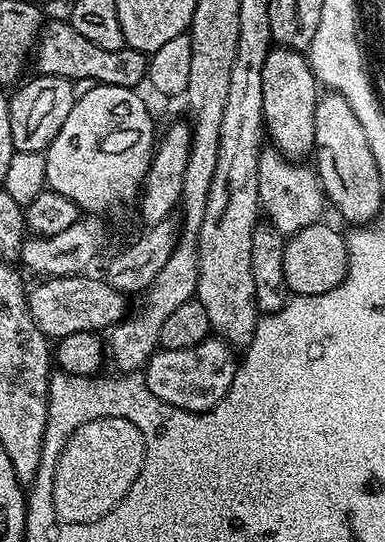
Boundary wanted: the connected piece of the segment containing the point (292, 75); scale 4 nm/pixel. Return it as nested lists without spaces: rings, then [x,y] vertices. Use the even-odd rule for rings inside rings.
[[[273,47],[262,67],[262,111],[264,127],[271,144],[283,155],[304,159],[316,148],[314,111],[318,100],[318,78],[312,72],[309,58],[299,49]]]

